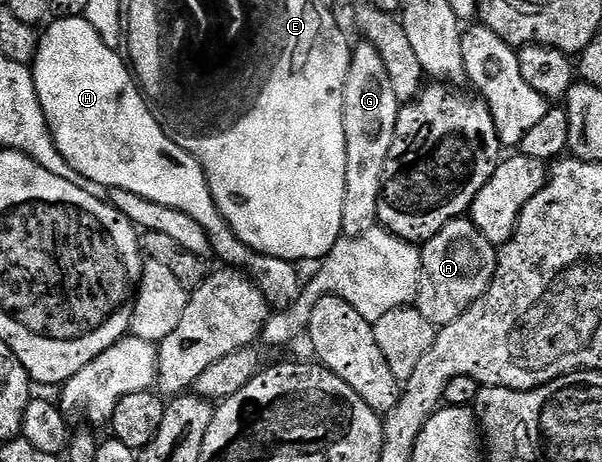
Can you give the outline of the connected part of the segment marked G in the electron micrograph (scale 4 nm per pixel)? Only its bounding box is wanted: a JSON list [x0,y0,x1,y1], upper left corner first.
[341,42,399,236]

